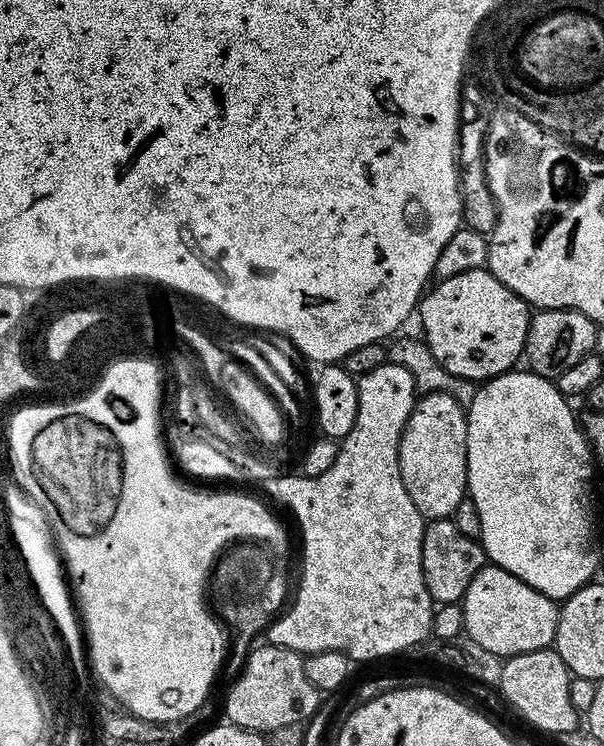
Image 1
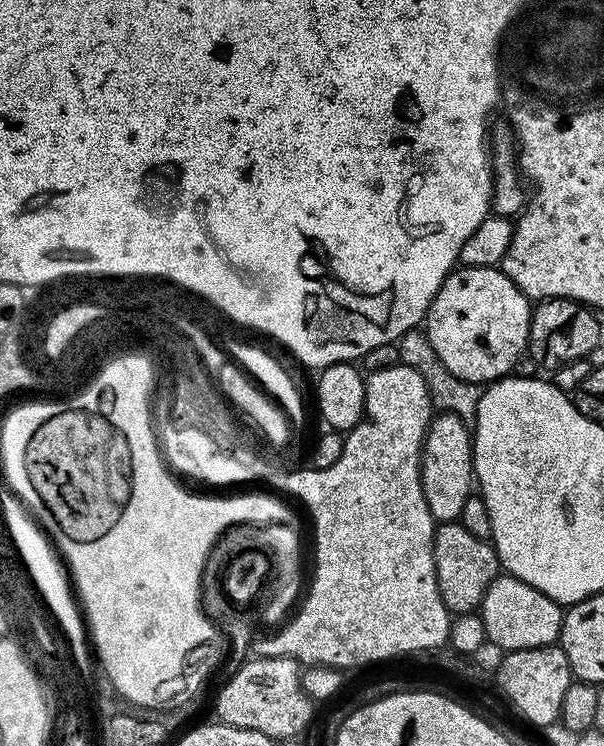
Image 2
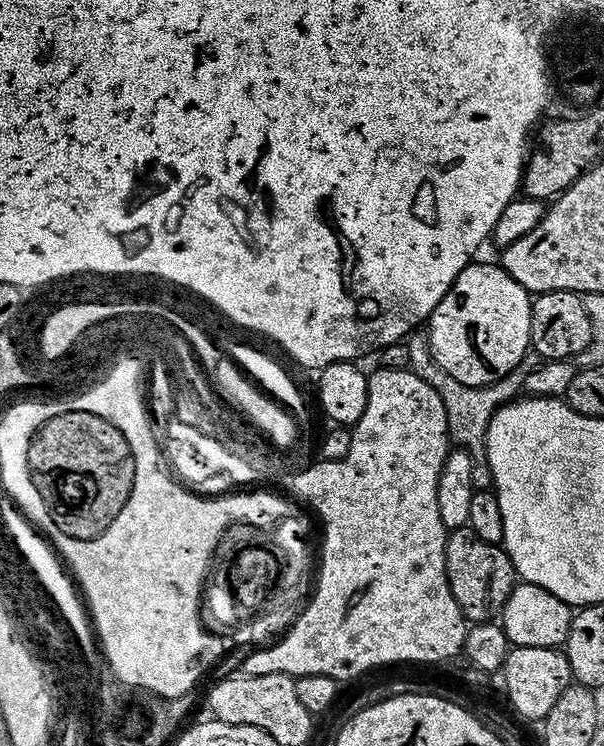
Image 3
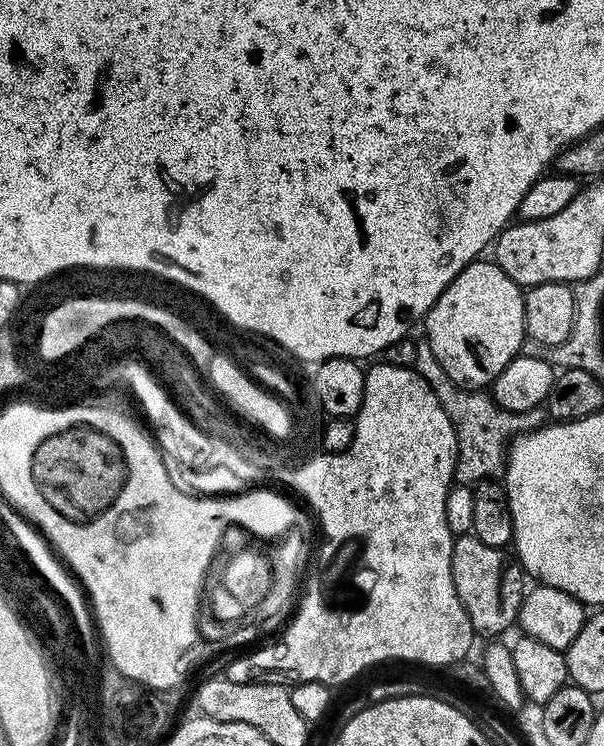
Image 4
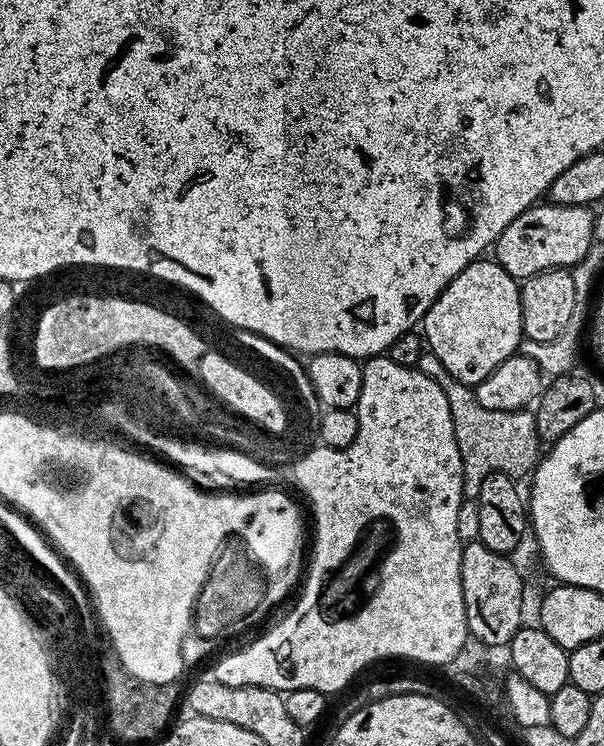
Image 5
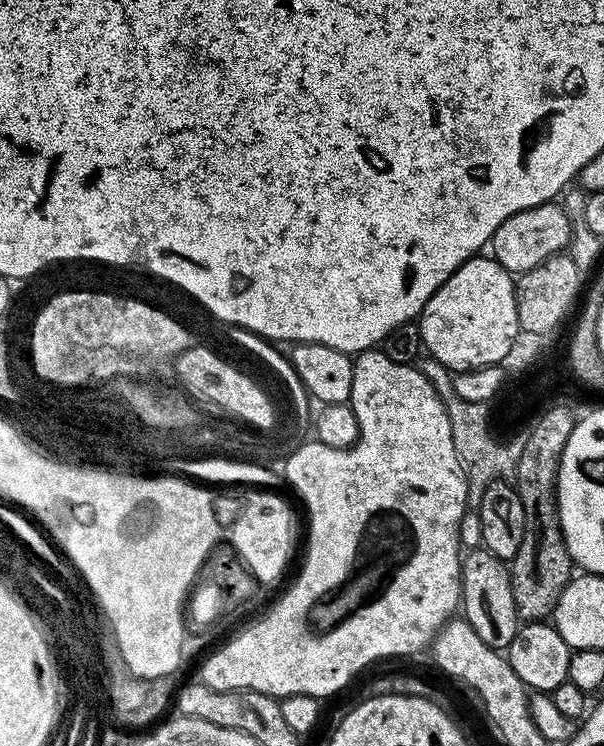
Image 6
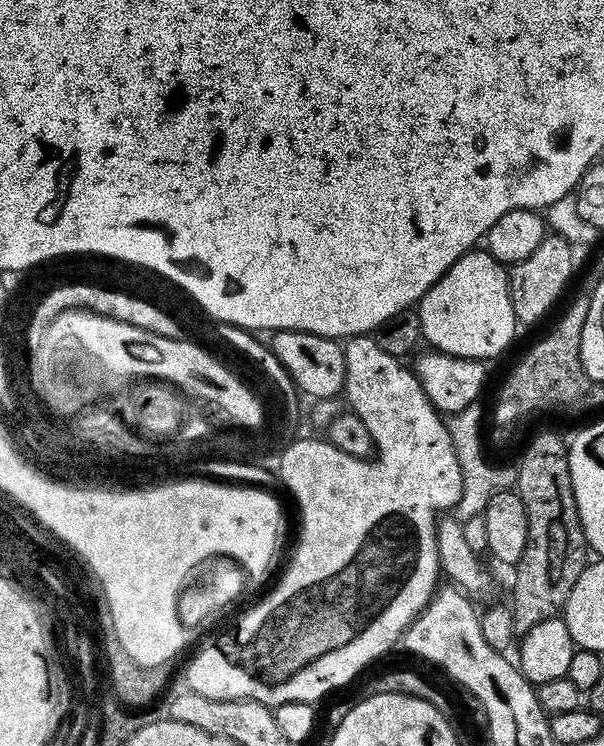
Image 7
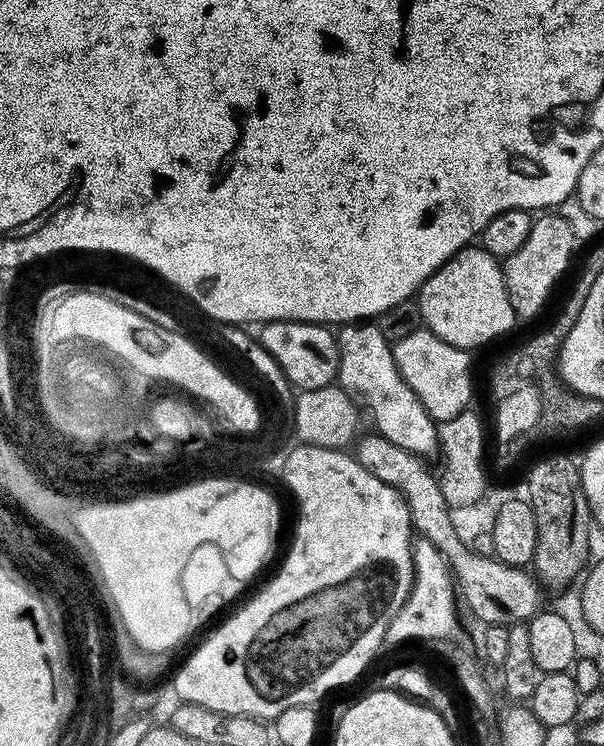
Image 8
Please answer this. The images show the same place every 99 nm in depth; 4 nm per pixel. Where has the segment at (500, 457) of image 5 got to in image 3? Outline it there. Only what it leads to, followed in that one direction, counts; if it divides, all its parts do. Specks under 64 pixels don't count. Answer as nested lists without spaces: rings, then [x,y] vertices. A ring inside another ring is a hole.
[[[413,331],[407,337],[406,343],[408,346],[408,368],[415,376],[422,378],[422,382],[426,382],[426,386],[435,390],[438,398],[442,398],[442,406],[446,406],[449,437],[455,443],[457,440],[460,443],[457,445],[463,451],[469,452],[473,461],[476,461],[472,466],[474,489],[491,489],[492,472],[487,463],[480,461],[484,460],[484,439],[486,438],[486,430],[490,426],[490,418],[501,404],[513,399],[512,395],[508,393],[508,376],[503,376],[502,379],[486,386],[466,386],[462,382],[458,382],[458,378],[450,378],[450,374],[446,374],[446,370],[442,370],[442,366],[438,366],[438,362],[434,362],[427,335],[423,331]]]

